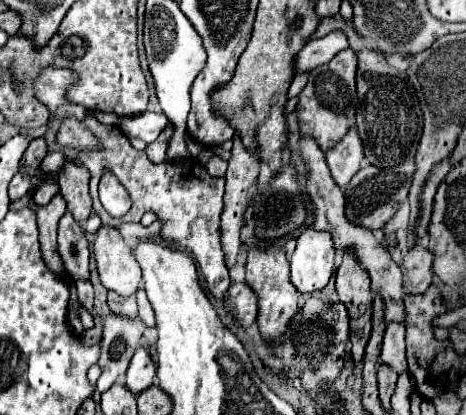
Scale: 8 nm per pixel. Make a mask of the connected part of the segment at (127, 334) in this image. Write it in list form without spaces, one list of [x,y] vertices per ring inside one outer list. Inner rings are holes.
[[[111,313],[103,319],[103,337],[99,341],[101,357],[101,377],[97,381],[97,391],[107,391],[115,381],[121,381],[125,377],[125,371],[129,367],[129,361],[133,353],[139,347],[139,341],[143,337],[143,331],[147,325],[139,321],[139,317],[131,319],[125,315]]]

